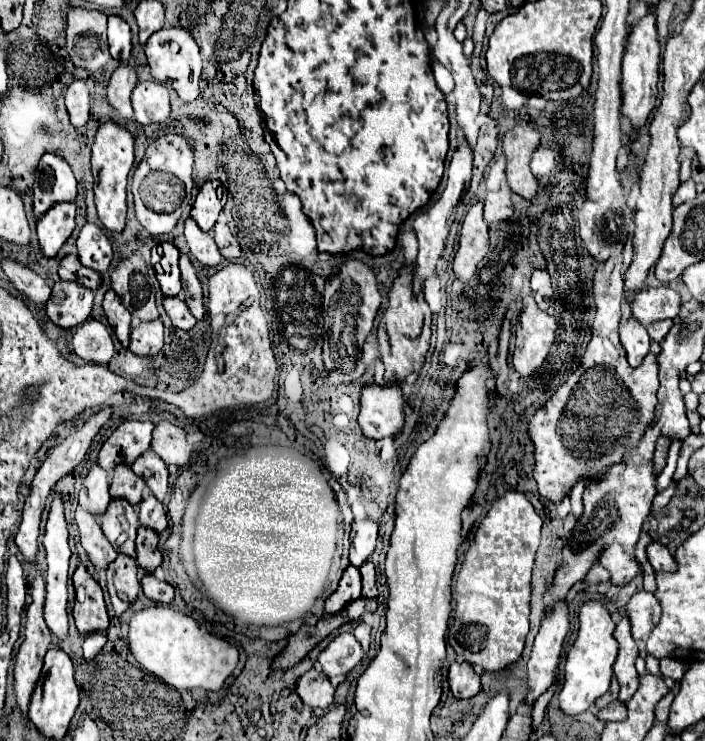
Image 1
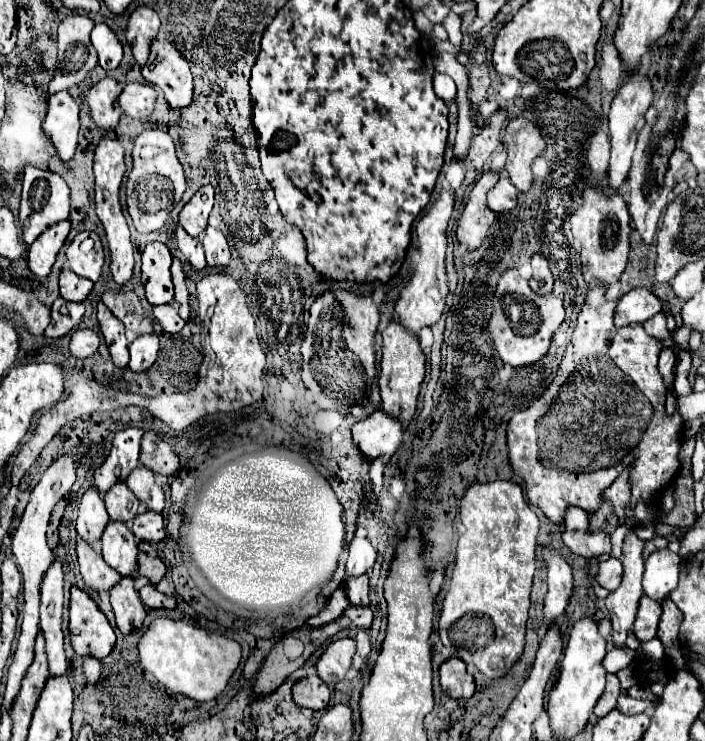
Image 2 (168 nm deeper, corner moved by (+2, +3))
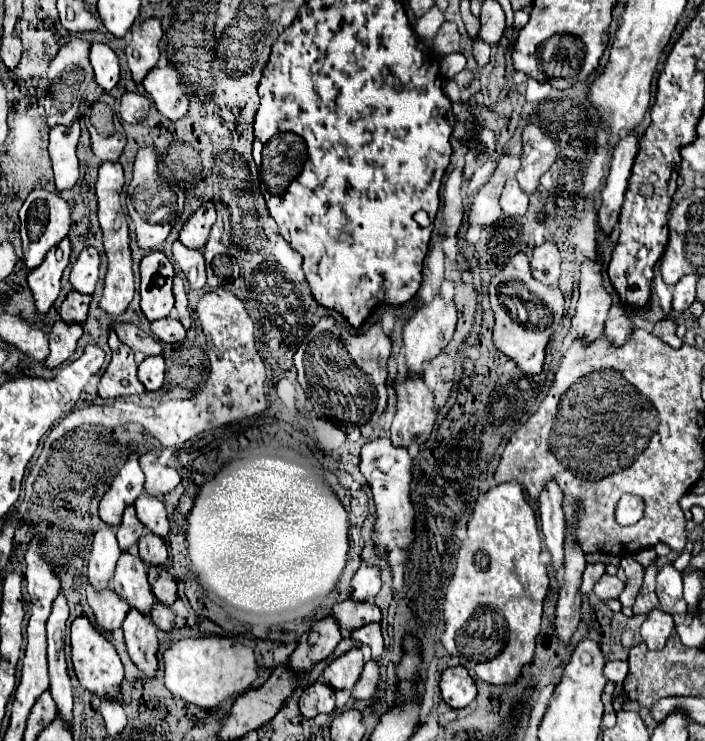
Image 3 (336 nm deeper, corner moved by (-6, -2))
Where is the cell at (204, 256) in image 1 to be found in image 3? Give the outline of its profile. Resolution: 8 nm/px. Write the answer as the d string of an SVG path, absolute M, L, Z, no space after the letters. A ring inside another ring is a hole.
M176 240L172 244L172 262L184 272L192 290L200 290L206 286L206 264L200 250L190 250Z

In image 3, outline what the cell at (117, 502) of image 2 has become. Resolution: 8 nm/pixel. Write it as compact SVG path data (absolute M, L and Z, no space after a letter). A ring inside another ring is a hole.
M128 506L124 516L122 516L122 524L120 528L116 528L116 536L118 536L118 544L120 548L126 552L130 550L142 536L144 536L144 526L140 524L140 520L136 518L134 506Z

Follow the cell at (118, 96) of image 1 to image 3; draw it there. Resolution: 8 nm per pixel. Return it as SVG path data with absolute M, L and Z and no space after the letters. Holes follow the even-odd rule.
M88 128L90 132L90 142L92 142L92 152L100 162L118 162L124 150L124 140L120 140L116 134L110 138L100 136L94 128Z

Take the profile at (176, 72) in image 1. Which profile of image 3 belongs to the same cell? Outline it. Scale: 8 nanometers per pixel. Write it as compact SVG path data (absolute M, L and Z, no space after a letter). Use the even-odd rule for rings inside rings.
M152 68L142 80L142 86L164 118L178 120L188 112L188 94L184 92L180 76L174 68Z

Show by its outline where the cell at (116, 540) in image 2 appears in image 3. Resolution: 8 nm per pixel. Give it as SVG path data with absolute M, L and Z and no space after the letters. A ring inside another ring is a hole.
M122 552L116 574L112 578L112 590L128 602L130 608L136 608L140 614L148 616L154 604L154 594L148 584L148 568L146 564L134 556L132 552Z

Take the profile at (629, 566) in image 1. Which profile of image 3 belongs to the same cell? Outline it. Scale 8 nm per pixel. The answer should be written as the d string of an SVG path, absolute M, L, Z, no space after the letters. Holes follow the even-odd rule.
M604 574L596 584L594 584L594 594L600 598L600 600L610 600L610 598L618 598L620 592L622 592L624 584L618 576L608 576Z

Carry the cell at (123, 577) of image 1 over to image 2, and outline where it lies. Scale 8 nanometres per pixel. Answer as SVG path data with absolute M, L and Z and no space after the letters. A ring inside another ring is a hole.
M122 577L112 589L110 589L110 603L116 615L118 629L126 635L132 629L140 629L142 621L146 617L146 607L142 599L138 597L138 591L134 589L134 577Z

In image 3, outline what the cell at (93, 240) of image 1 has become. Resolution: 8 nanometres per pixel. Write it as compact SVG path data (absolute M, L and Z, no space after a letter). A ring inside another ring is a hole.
M92 246L84 248L78 256L78 260L74 262L72 272L70 272L72 288L80 294L92 294L96 280L98 280L98 266L100 266L98 250Z

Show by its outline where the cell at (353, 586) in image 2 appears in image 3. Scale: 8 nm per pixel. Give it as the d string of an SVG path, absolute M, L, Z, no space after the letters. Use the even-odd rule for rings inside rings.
M352 600L334 604L330 610L330 616L338 622L342 632L352 632L356 628L362 628L364 624L382 620L378 606L368 602L352 602Z

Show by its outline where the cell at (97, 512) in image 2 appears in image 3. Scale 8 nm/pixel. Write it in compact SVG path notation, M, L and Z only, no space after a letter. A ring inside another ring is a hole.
M102 524L98 534L94 536L92 556L88 562L88 580L94 590L104 590L108 586L118 558L120 546L116 540L116 528Z

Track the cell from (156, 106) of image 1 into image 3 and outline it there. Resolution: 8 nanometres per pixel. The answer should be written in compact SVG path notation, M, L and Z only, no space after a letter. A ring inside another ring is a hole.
M126 92L126 94L122 94L118 114L120 114L120 118L124 122L128 122L128 124L142 122L146 118L148 110L150 110L150 98L142 96L138 92Z

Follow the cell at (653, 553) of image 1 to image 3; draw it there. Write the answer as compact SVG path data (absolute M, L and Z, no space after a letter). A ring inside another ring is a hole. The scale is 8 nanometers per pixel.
M666 564L656 578L656 596L660 600L660 608L672 616L686 614L688 606L682 596L682 574L672 566Z

